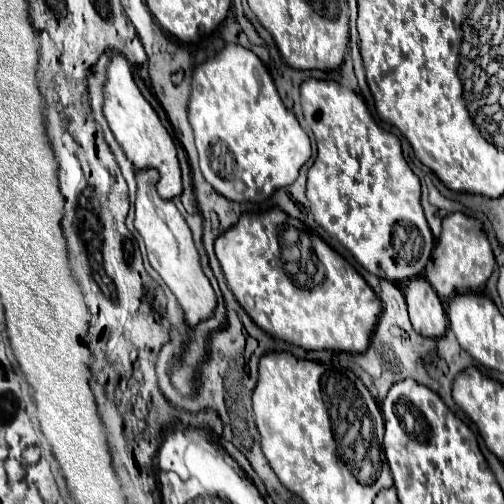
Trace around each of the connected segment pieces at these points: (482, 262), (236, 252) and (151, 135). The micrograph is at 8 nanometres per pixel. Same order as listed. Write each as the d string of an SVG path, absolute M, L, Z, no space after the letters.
M463 213L447 215L443 219L443 231L437 241L437 247L433 249L431 259L425 267L425 279L431 283L437 295L441 299L451 299L461 291L479 291L485 287L493 269L495 257L481 221L475 217L467 217Z
M279 209L265 215L245 213L231 231L217 237L215 253L235 299L265 333L303 347L305 351L367 351L381 313L379 297L365 279L317 235L309 237L313 253L303 253L301 243L283 247L279 227L287 223L287 219L289 217Z
M113 55L111 65L107 69L103 113L109 121L109 127L115 135L115 139L121 143L121 147L123 147L127 159L131 159L133 167L159 171L159 175L161 175L159 183L157 183L159 197L163 197L167 201L179 197L183 187L181 187L181 171L179 171L175 143L173 143L171 135L167 133L167 129L163 127L163 123L159 121L153 107L149 105L149 101L141 95L135 79L133 79L131 67L129 67L127 59L123 59L123 55Z

